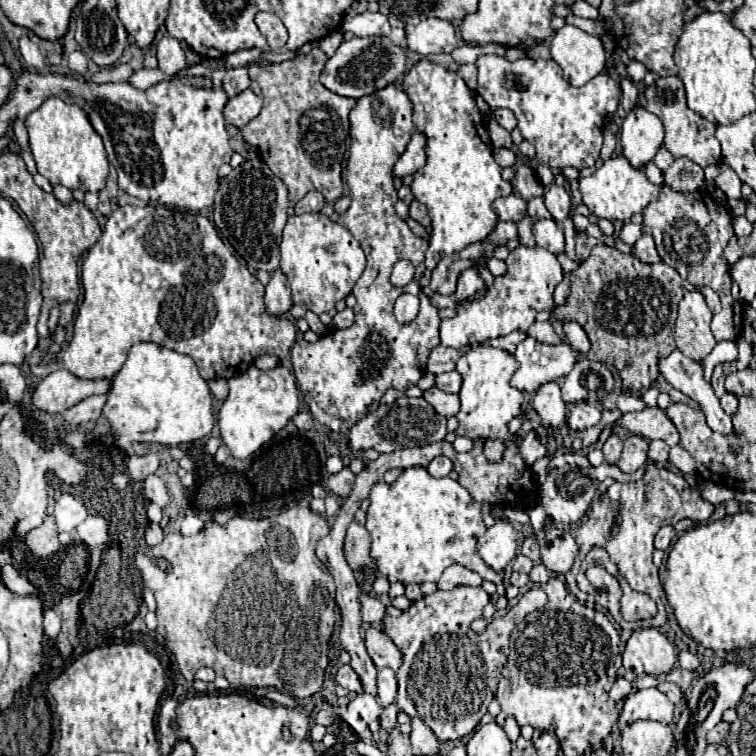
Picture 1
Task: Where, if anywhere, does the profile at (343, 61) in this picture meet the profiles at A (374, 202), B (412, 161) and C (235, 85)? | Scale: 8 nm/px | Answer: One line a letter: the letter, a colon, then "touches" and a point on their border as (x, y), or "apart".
A: touches (375, 90)
B: apart
C: apart

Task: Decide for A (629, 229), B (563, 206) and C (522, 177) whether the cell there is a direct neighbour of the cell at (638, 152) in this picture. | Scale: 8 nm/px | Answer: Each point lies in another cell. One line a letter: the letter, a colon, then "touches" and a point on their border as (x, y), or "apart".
A: apart
B: apart
C: apart

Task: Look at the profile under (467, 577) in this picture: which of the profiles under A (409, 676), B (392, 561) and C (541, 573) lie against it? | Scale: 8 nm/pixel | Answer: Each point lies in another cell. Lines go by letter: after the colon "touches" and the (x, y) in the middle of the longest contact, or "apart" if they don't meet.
A: touches (459, 585)
B: touches (463, 567)
C: apart

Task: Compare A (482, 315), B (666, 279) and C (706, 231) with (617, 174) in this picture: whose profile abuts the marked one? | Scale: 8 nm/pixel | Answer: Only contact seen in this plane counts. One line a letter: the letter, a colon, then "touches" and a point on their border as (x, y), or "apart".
A: apart
B: apart
C: touches (652, 200)

